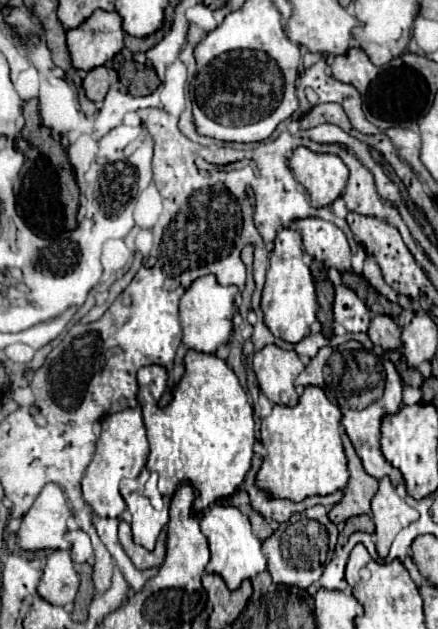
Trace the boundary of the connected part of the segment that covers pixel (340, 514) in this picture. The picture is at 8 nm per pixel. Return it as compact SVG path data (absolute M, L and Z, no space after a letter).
M343 433L343 445L345 445L345 455L349 461L349 475L351 477L345 487L343 501L337 503L329 511L329 519L335 525L345 523L347 519L357 517L357 515L369 515L371 513L371 499L373 499L375 491L379 489L379 481L365 473L361 459L355 455L355 449L345 433Z

